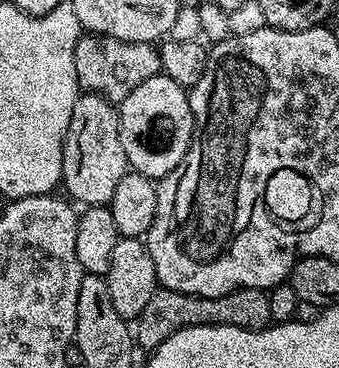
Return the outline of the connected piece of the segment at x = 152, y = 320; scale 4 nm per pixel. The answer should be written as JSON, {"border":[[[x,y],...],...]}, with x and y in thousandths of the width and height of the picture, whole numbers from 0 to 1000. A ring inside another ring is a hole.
{"border":[[[723,780],[628,813],[469,785],[454,793],[448,818],[425,829],[419,853],[401,870],[401,932],[410,946],[451,948],[534,889],[599,889],[628,878],[670,878],[676,889],[729,889],[737,899],[773,899],[799,886],[802,848],[791,842],[788,793]]]}

